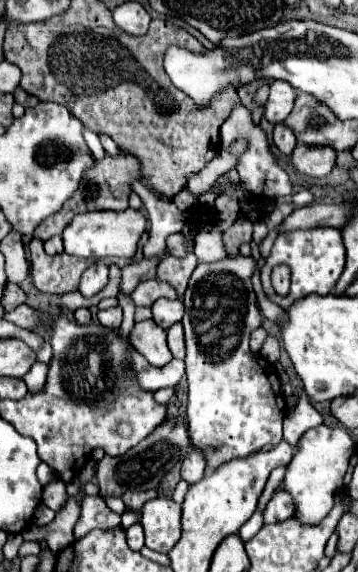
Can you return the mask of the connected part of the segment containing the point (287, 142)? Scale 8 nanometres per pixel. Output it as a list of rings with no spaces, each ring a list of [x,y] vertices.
[[[284,123],[276,125],[274,127],[274,145],[284,153],[284,155],[290,155],[296,147],[296,135],[290,127],[284,127]]]

